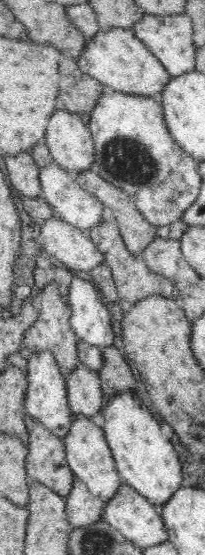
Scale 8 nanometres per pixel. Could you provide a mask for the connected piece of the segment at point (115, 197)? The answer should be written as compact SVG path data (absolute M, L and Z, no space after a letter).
M91 169L74 176L77 182L96 196L108 213L113 215L126 247L140 257L147 244L157 238L156 226L145 219L124 190L96 175Z

